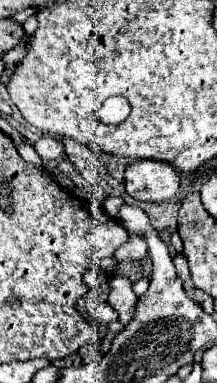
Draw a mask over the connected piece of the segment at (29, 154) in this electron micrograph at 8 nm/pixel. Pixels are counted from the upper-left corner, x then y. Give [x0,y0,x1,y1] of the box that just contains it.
[17,140,43,166]

